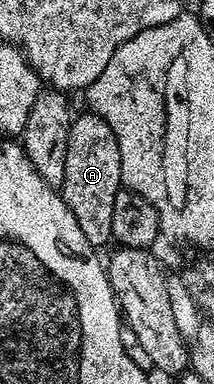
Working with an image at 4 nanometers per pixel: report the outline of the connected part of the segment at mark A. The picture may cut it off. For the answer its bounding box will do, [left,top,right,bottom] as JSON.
[61,113,123,249]

